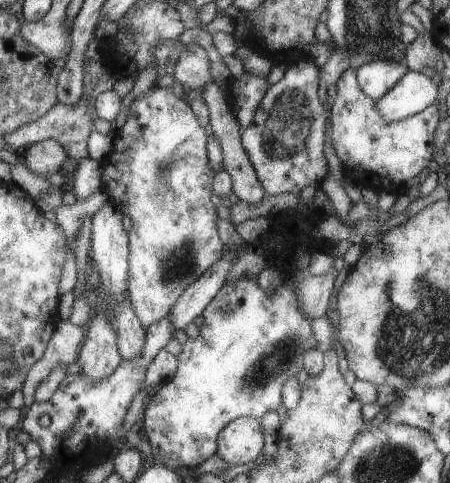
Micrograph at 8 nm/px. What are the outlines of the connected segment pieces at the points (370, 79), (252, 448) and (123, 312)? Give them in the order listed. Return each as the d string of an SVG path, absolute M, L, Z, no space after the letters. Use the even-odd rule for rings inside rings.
M375 60L358 68L362 89L378 101L385 96L408 72L409 65L399 60Z
M239 417L220 432L218 454L229 466L259 460L266 446L266 434L257 418Z
M131 300L125 304L119 302L115 312L117 314L113 314L111 324L117 328L118 345L123 360L131 360L135 356L141 356L145 348L146 332L141 326L141 320L137 318L137 314L133 310Z

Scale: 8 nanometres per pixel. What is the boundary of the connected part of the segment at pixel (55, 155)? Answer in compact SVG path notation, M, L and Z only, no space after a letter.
M54 139L41 140L22 151L27 168L40 176L53 176L60 173L66 164L66 149Z

